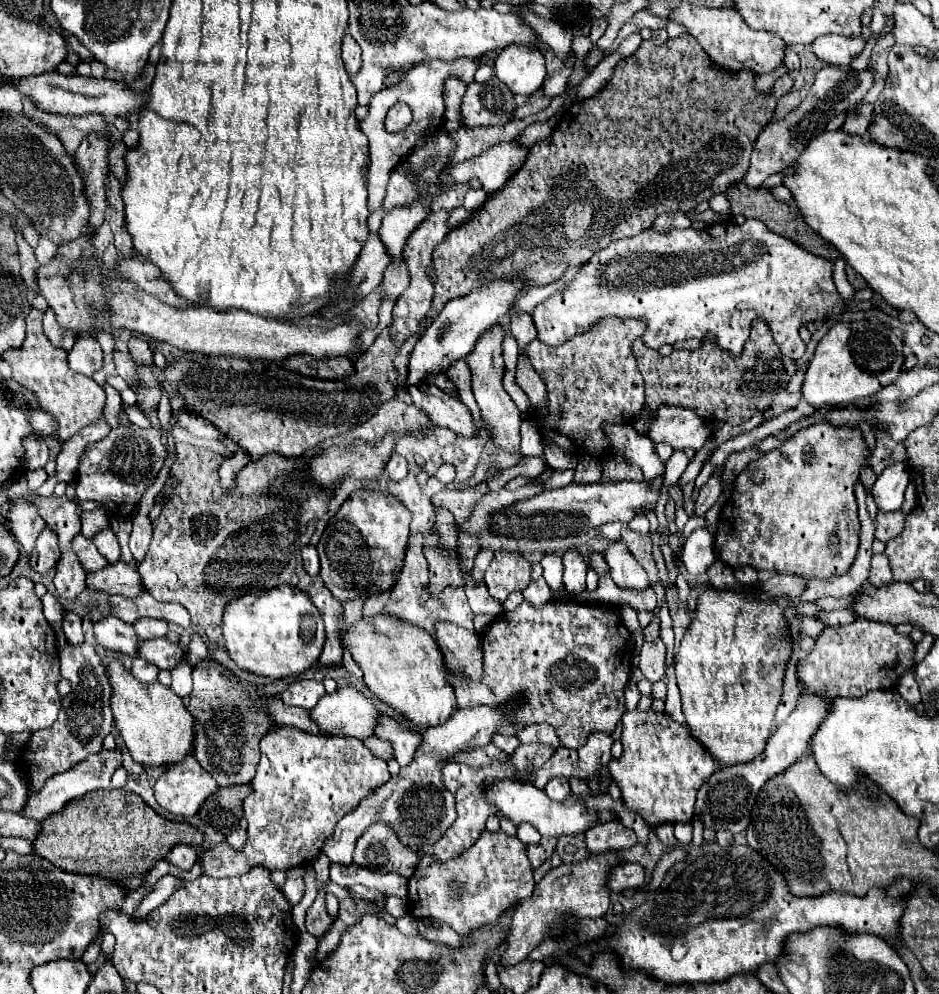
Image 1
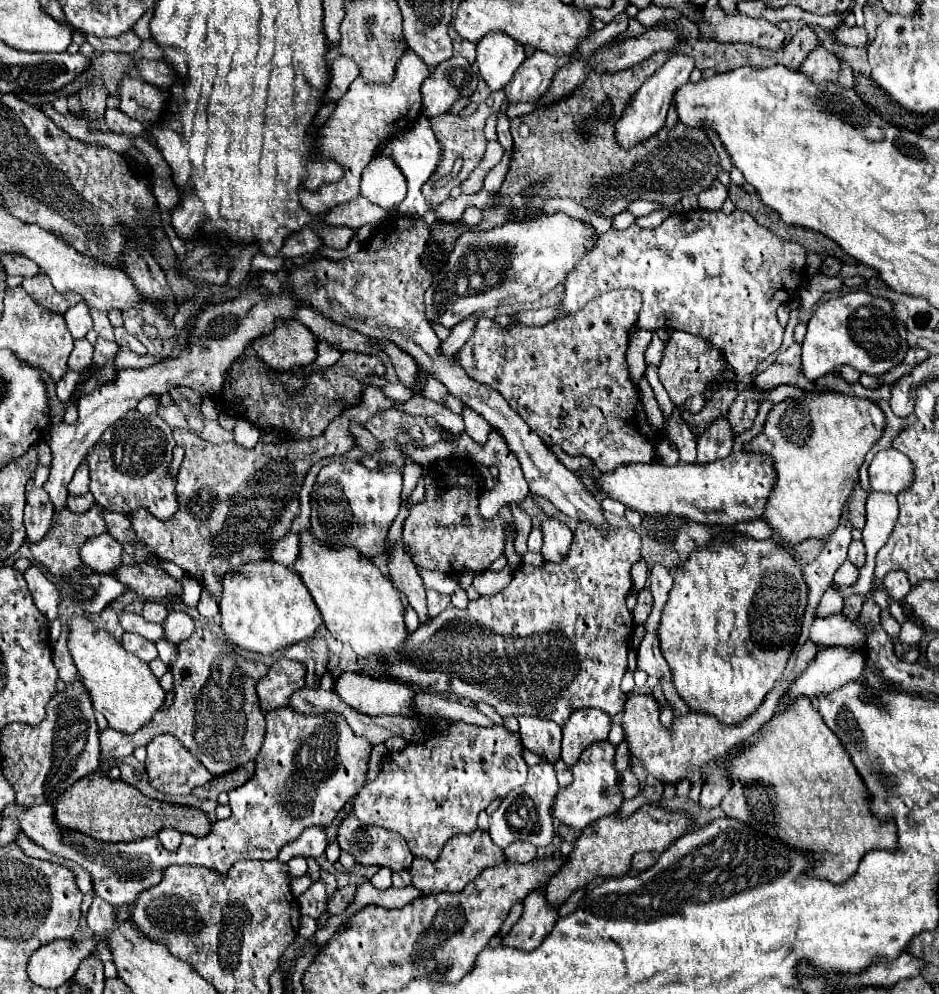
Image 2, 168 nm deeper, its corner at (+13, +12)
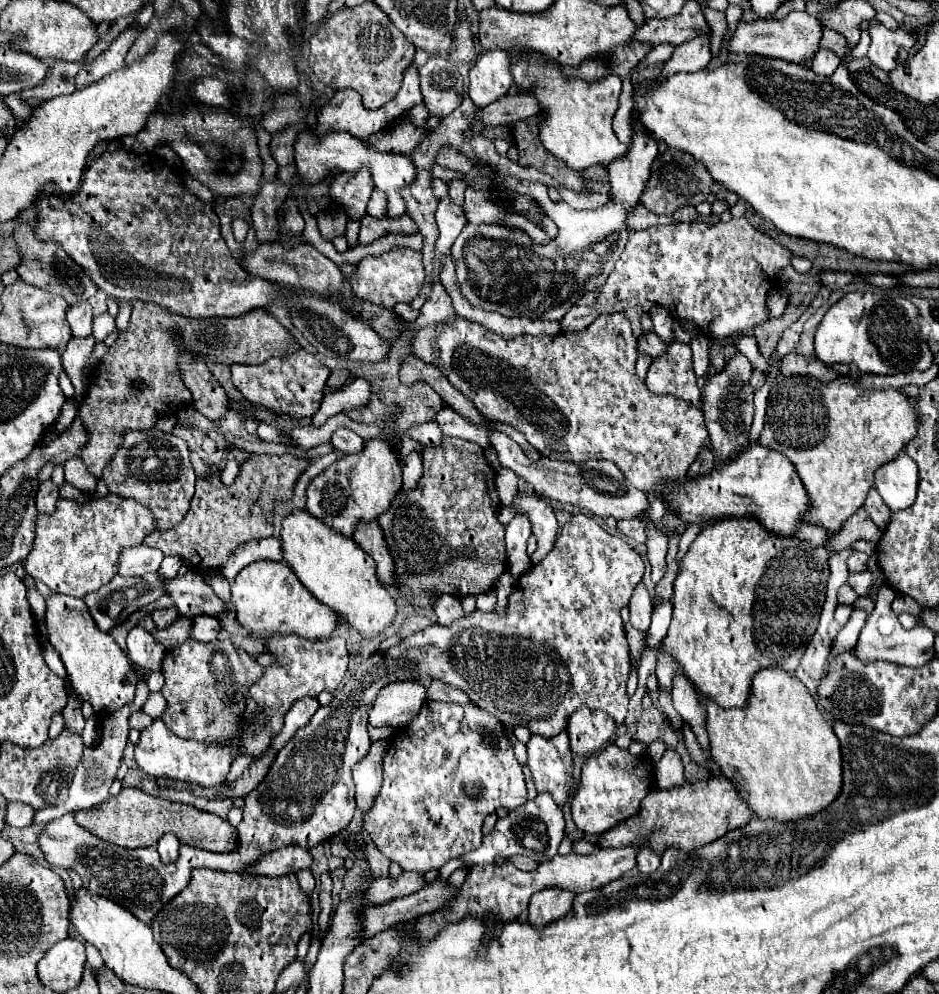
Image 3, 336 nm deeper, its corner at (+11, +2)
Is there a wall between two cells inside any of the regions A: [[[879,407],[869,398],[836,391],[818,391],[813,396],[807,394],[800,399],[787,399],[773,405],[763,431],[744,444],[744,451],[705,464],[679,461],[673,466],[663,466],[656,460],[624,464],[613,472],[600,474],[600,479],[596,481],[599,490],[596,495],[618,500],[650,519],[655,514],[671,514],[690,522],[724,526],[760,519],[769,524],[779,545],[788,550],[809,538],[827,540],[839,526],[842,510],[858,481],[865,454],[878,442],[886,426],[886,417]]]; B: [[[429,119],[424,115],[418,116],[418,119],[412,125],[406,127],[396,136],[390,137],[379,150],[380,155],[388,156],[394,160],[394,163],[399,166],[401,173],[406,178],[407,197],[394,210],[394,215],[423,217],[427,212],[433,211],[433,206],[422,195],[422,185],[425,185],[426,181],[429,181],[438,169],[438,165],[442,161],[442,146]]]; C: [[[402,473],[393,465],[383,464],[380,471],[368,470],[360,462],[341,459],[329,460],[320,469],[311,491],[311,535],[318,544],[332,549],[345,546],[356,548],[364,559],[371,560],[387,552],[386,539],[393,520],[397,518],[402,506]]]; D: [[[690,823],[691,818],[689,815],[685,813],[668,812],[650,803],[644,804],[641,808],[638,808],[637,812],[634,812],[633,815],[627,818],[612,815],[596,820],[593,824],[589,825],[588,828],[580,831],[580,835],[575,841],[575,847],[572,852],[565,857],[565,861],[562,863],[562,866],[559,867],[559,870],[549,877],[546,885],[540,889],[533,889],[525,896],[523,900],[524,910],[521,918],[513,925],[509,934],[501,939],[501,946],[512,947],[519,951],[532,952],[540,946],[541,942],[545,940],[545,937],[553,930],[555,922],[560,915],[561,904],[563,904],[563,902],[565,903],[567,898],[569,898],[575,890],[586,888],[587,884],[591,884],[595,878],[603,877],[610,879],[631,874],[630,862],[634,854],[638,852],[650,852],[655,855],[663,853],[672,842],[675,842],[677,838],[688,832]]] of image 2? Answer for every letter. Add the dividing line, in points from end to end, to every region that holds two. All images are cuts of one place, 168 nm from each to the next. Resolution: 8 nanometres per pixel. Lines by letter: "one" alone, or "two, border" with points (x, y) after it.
A: two, border (744, 451), (764, 453), (772, 460), (774, 481), (760, 518)
B: one
C: one
D: two, border (543, 888), (546, 901), (559, 910)

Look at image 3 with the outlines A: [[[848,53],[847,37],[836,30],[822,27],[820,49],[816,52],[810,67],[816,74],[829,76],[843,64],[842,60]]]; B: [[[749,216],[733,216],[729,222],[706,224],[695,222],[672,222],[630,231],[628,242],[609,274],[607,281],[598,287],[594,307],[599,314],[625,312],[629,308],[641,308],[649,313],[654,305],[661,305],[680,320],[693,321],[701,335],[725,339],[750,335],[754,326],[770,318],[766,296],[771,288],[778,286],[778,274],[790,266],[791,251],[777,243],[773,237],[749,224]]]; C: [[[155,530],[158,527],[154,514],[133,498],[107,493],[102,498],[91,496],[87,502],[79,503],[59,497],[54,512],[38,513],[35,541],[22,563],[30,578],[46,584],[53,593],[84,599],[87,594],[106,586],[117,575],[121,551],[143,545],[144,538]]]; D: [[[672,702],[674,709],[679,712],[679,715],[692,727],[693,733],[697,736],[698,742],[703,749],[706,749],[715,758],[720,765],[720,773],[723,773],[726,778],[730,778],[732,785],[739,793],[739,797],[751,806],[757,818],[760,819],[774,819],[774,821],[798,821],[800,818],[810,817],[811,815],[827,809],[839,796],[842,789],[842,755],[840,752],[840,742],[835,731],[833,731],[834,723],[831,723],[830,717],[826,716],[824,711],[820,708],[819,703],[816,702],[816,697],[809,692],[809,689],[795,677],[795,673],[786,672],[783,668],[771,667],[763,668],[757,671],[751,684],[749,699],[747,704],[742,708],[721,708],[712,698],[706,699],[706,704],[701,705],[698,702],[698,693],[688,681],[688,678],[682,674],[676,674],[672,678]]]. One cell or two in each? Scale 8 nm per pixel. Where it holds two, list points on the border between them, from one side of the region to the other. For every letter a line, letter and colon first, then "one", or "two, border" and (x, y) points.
A: two, border (820, 48), (826, 47), (831, 49), (842, 59)
B: one
C: one
D: two, border (704, 705), (705, 730), (708, 736), (709, 751)

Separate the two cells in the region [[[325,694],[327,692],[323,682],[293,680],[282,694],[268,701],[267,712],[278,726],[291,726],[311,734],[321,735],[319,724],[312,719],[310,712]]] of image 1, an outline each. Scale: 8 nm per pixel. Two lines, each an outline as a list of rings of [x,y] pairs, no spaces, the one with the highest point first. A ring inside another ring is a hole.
[[[293,680],[290,686],[282,694],[279,694],[279,698],[282,699],[283,704],[312,711],[325,694],[327,692],[325,692],[323,682],[316,680]]]
[[[279,695],[272,697],[272,699],[268,701],[267,712],[269,712],[272,719],[277,722],[278,726],[291,726],[310,732],[311,734],[322,734],[319,724],[312,719],[310,710],[283,704]]]

